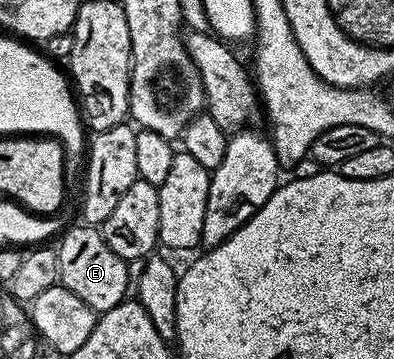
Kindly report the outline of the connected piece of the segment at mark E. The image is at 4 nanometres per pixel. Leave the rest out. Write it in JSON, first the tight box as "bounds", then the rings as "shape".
{"bounds":[57,225,128,313],"shape":[[[95,225],[71,227],[62,232],[63,240],[57,243],[59,252],[59,283],[69,293],[77,293],[85,305],[97,313],[113,309],[118,303],[126,300],[128,260],[117,257],[109,245],[105,245],[102,230]]]}

